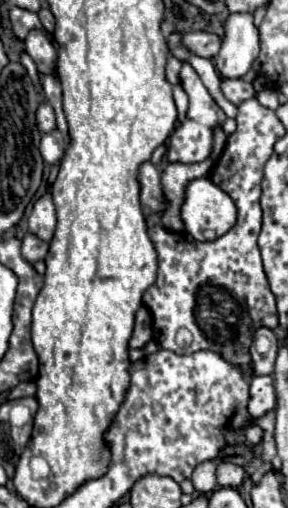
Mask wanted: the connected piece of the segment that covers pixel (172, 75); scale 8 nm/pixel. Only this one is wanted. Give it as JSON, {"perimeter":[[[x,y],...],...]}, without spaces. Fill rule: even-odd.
{"perimeter":[[[170,57],[168,59],[168,65],[166,65],[166,77],[172,85],[178,85],[180,79],[178,79],[178,73],[180,73],[180,67],[182,67],[182,61],[176,59],[176,57]]]}

